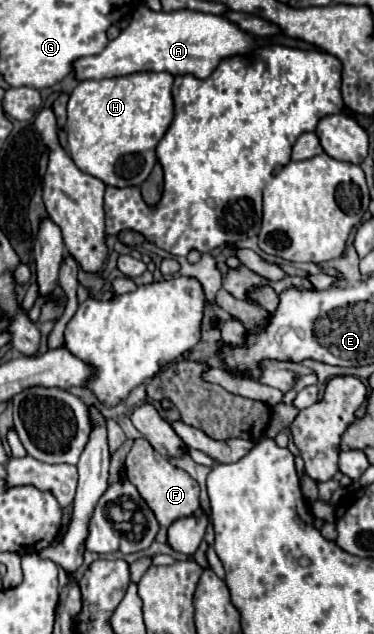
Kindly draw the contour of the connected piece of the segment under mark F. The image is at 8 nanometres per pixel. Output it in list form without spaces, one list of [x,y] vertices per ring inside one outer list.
[[[144,438],[136,440],[132,450],[128,452],[126,466],[124,466],[124,476],[126,476],[126,480],[130,480],[138,488],[140,496],[146,500],[146,504],[154,512],[156,520],[164,528],[168,528],[176,518],[192,516],[200,508],[200,486],[198,486],[198,482],[194,478],[190,478],[184,470],[170,464]]]

